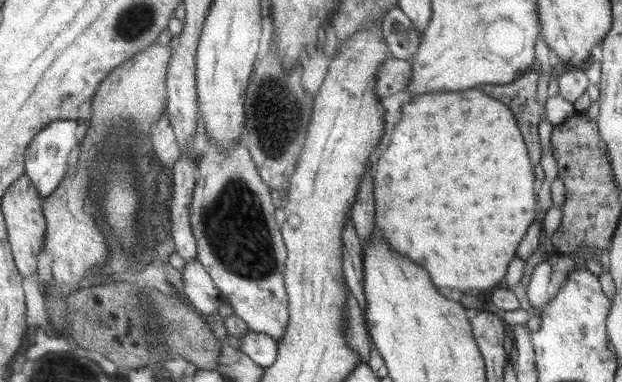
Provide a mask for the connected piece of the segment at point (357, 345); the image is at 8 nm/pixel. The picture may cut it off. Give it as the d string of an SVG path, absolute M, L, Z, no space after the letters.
M347 291L347 341L349 347L361 357L363 363L371 363L371 329L365 321L363 309L357 301L357 297L353 295L353 291Z

